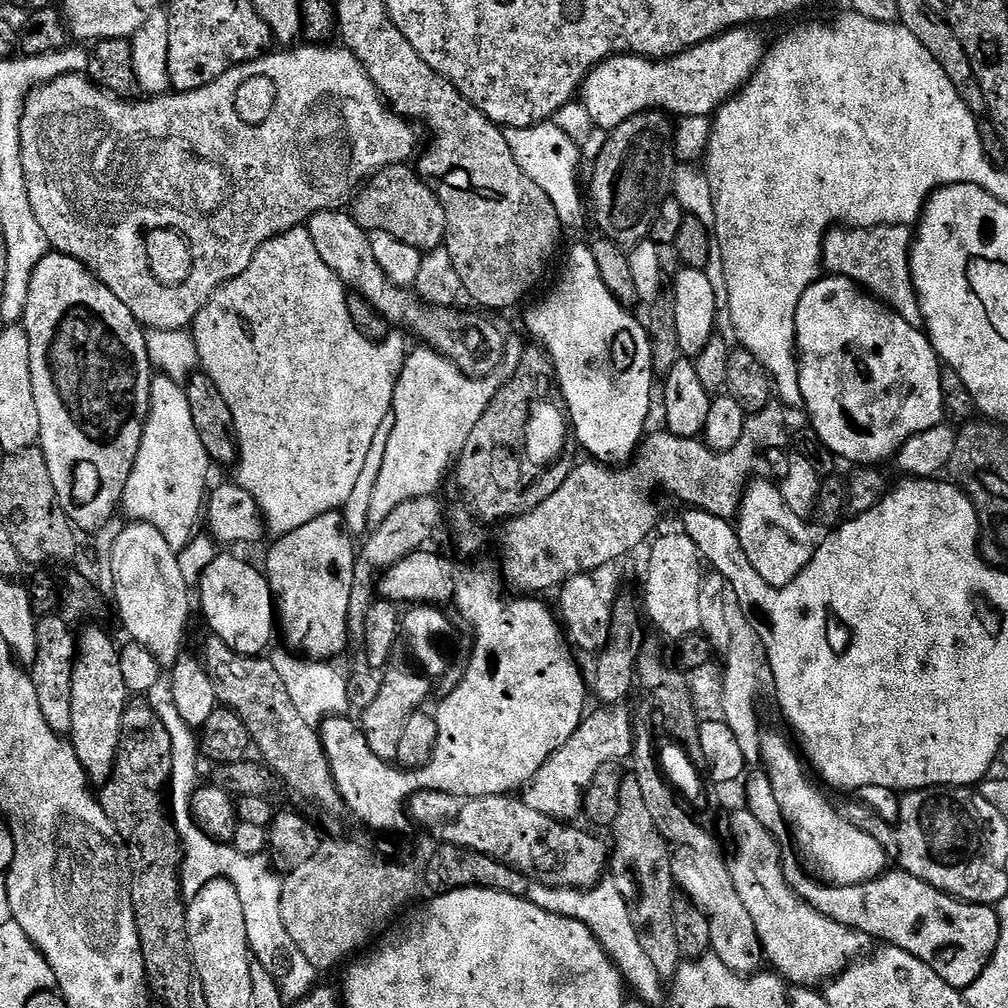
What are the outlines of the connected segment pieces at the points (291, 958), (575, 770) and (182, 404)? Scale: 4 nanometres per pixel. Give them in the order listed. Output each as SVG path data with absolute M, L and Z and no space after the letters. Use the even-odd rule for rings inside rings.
M157 686L150 693L150 707L170 734L172 747L172 779L170 781L170 816L180 834L182 845L181 892L185 899L197 896L214 880L229 880L238 890L245 915L249 951L257 963L263 964L267 973L279 988L280 997L286 1004L295 1004L309 994L317 985L318 971L294 943L282 922L281 898L284 878L273 870L265 853L258 855L240 854L235 846L215 841L207 836L200 825L192 819L192 795L197 790L196 760L198 740L193 729L182 720L174 704L174 694L168 686Z
M600 706L597 712L589 711L584 719L580 721L578 730L574 730L574 734L570 734L570 738L563 744L559 750L549 758L538 770L538 774L534 774L530 786L525 787L522 792L522 799L530 810L538 810L538 814L544 814L554 820L561 822L575 821L575 816L581 815L584 807L584 795L588 793L596 771L604 764L613 762L627 761L634 751L632 745L632 716L627 712L624 706Z
M163 374L153 375L148 421L144 423L138 458L126 482L122 512L128 515L129 521L154 526L154 530L158 530L158 534L162 534L162 538L170 542L172 549L180 553L193 540L194 533L197 531L196 523L199 520L201 523L202 513L206 508L206 493L210 488L208 467L210 461L206 454L206 446L202 446L202 438L198 438L198 430L194 430L194 418L190 415L187 391L179 380L172 380Z

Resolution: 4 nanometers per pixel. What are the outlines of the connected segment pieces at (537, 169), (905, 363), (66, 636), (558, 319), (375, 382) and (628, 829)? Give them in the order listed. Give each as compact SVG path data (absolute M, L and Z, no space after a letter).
M554 123L535 124L529 128L503 129L506 142L510 146L510 154L514 154L514 162L522 166L522 170L542 190L546 190L546 198L554 202L554 210L558 214L561 225L565 229L572 228L584 220L586 204L580 201L580 152L581 145L572 141Z
M825 275L816 280L802 294L802 302L798 302L796 311L796 351L798 353L798 363L800 366L800 389L804 399L803 407L808 408L810 427L816 432L821 442L841 461L853 460L856 466L876 466L879 460L895 457L901 446L908 441L909 436L918 434L922 430L930 430L944 420L942 386L940 385L941 361L938 359L935 348L932 347L931 340L921 329L910 326L893 312L891 308L880 303L875 296L863 291L859 284L853 280L848 280L844 276Z
M59 614L41 619L36 626L40 645L36 651L36 660L30 666L30 675L38 690L38 706L42 706L42 718L46 718L46 726L50 726L50 730L62 737L67 737L72 731L72 675L78 643L72 632L73 629Z
M584 246L569 250L556 289L524 316L529 334L537 340L533 341L546 350L575 443L577 440L592 455L589 457L593 461L609 466L623 465L635 457L649 427L648 411L652 408L652 342L639 319L628 312L631 311L618 303L610 290L606 290L606 282L602 282L598 274L598 262L594 262L591 247Z
M301 226L289 232L283 232L281 236L275 236L273 240L263 244L258 254L254 254L250 266L246 266L246 270L242 270L238 278L216 289L210 302L206 302L206 306L196 315L196 321L190 326L192 337L198 346L200 368L212 379L214 386L218 386L218 394L226 398L226 406L230 406L230 414L234 418L238 445L238 459L234 465L235 483L240 484L242 490L246 490L254 498L254 502L260 508L260 515L266 521L267 531L271 535L273 532L273 537L276 538L306 526L306 522L322 514L345 507L343 504L355 494L356 487L364 476L368 455L371 454L375 444L377 447L378 437L385 425L389 423L392 414L392 399L404 365L406 348L400 344L392 344L393 342L377 342L362 338L354 322L350 322L348 298L349 293L346 291L345 284L334 275L330 266L326 266L326 262L322 262L318 249L314 246L314 238L310 238L307 227Z
M628 774L620 782L620 801L618 818L610 829L616 835L616 848L628 855L636 880L640 883L640 901L635 901L632 921L638 930L638 942L650 958L651 965L660 979L671 982L680 969L682 957L678 950L678 938L674 938L674 898L678 894L676 879L672 877L672 854L668 843L660 837L656 823L646 810L646 798L642 798L642 788L638 786L635 775Z

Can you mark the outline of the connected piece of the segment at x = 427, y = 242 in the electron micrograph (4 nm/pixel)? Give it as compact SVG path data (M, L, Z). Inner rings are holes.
M390 164L373 176L356 193L350 205L350 214L365 232L394 234L398 242L414 246L421 254L441 247L448 234L446 210L442 210L442 202L438 202L434 190L430 190L427 182L420 179L415 167L408 164Z

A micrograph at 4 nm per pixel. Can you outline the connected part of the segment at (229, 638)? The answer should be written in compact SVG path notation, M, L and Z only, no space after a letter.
M217 554L201 573L198 590L200 608L204 611L204 620L209 628L207 631L211 635L226 642L230 650L243 656L264 656L269 651L272 624L274 628L278 617L268 577L257 565L255 568L236 556Z

